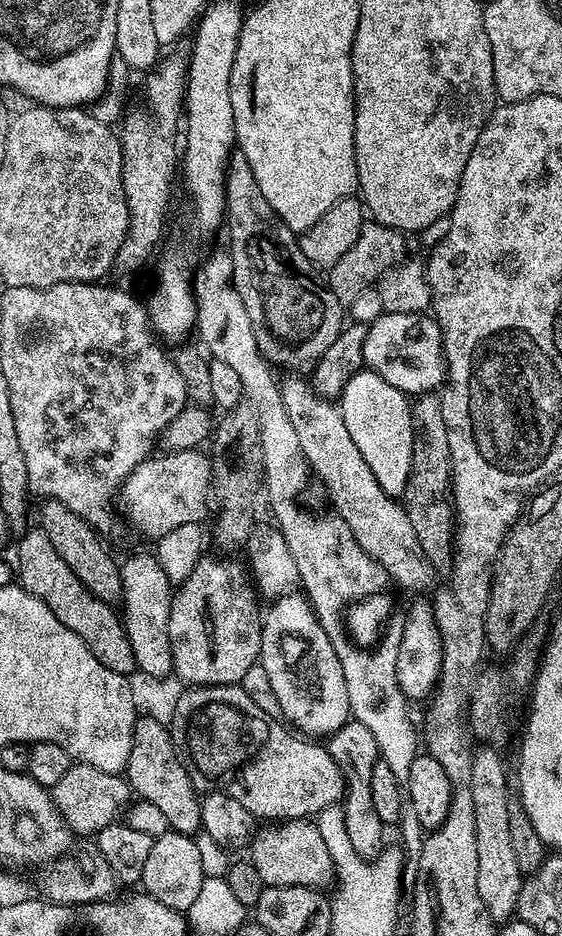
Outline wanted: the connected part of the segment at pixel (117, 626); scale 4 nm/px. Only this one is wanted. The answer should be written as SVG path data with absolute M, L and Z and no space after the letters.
M32 527L17 539L21 540L16 544L14 576L20 587L34 594L34 598L46 602L46 606L54 610L54 618L58 618L66 630L74 630L74 634L86 642L90 654L94 654L106 670L131 677L137 671L136 655L128 641L121 613L102 598L90 594L90 590L78 582L78 574L74 574L74 570L70 570L70 566L66 566L64 559L58 555L58 550L54 550L44 529Z

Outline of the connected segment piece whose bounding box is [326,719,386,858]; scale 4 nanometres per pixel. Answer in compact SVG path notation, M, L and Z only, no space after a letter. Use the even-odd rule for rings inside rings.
M349 719L347 724L343 724L338 731L332 733L326 747L344 775L346 787L342 807L346 834L350 834L350 844L354 846L354 850L358 850L360 856L375 858L385 847L386 825L378 818L378 813L374 810L374 797L370 795L370 774L380 754L374 742L374 734L370 734L370 730L366 730L366 726L362 726L357 720Z

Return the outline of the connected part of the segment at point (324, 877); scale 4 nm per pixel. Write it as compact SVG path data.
M309 819L288 820L285 826L274 830L260 829L248 844L248 859L261 875L266 886L302 885L304 887L326 888L335 879L335 868L321 830Z

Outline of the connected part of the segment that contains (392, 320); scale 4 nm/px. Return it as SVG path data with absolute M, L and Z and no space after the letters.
M385 312L368 327L363 343L365 365L399 391L414 396L436 389L446 376L440 324L425 313L394 314Z

